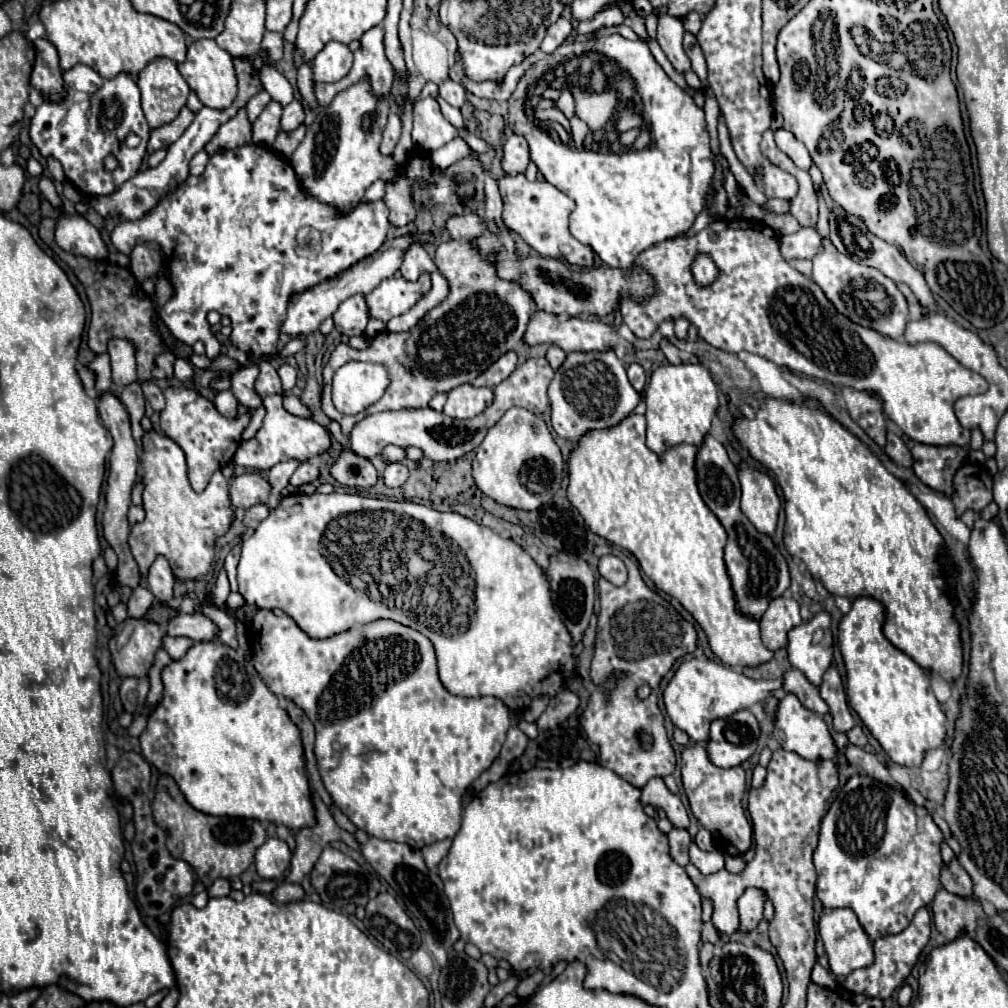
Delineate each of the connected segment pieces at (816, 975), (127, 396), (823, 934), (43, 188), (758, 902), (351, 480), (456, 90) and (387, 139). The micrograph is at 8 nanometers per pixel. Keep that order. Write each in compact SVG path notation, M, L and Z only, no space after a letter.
M816 964L816 966L814 966L814 970L812 970L812 982L814 982L814 984L818 984L818 986L822 986L822 988L836 990L836 982L834 982L832 974L830 974L828 970L824 970L820 964Z
M138 382L134 384L128 384L126 388L120 390L120 402L126 406L128 414L130 414L130 424L132 424L132 436L142 452L142 436L144 436L144 430L140 426L140 420L144 418L144 394L142 394L142 388Z
M838 908L826 912L818 922L818 933L824 942L832 974L848 976L852 970L866 968L874 962L874 944L870 936L866 936L866 930L862 928L858 916L850 908Z
M42 176L40 177L38 188L40 195L42 197L44 196L55 210L59 210L62 207L62 201L52 182L52 180Z
M748 888L738 898L738 912L740 912L740 932L748 934L756 930L758 922L762 920L762 906L764 906L764 892L758 888Z
M346 450L340 454L338 462L330 468L330 474L344 486L350 488L370 488L378 480L378 472L370 460Z
M446 80L440 84L440 96L450 104L460 108L466 102L466 90L462 84L456 84L452 80Z
M392 112L392 114L388 116L388 124L386 124L384 134L382 134L380 152L382 152L382 154L392 154L392 150L394 150L398 138L400 138L400 116Z

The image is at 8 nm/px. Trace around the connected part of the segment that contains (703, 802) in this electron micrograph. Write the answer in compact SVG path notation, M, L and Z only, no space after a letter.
M688 744L682 752L682 784L688 796L692 814L696 816L698 824L712 834L716 846L722 852L736 854L736 856L742 856L744 852L748 852L752 844L752 828L742 808L742 796L746 790L744 778L746 778L746 772L742 766L734 766L728 770L716 768L708 760L704 746Z

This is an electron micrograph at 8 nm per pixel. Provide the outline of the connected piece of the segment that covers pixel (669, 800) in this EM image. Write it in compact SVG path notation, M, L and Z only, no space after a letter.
M652 778L642 788L640 802L642 802L642 806L652 806L652 808L664 810L666 818L672 822L674 828L688 828L688 812L686 812L682 800L676 794L672 794L660 778Z

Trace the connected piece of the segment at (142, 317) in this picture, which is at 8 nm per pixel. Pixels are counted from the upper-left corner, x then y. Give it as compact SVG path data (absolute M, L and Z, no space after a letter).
M44 218L40 222L40 238L66 262L70 268L74 268L76 276L86 288L86 296L90 300L92 308L92 320L88 328L88 346L94 354L106 354L108 352L108 342L112 338L124 338L134 344L136 348L136 364L138 364L138 380L170 380L174 378L174 356L170 352L160 352L160 336L152 326L152 300L146 296L136 278L130 274L128 268L122 268L110 260L102 262L92 262L86 258L74 258L72 254L66 254L62 248L56 246L54 242L54 228L56 222L52 218Z

